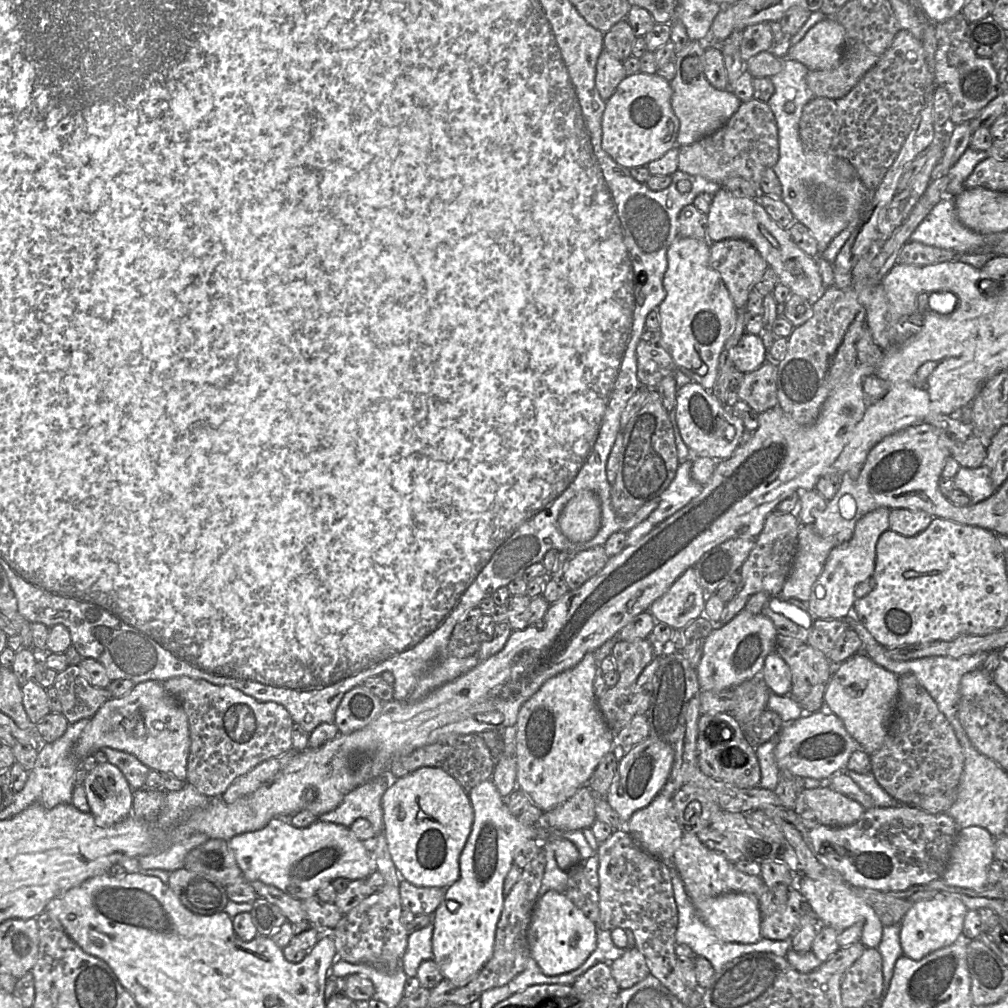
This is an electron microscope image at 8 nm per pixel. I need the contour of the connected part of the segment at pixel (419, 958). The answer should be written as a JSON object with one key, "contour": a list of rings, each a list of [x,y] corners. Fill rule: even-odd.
{"contour":[[[432,923],[420,930],[409,932],[407,948],[401,958],[402,969],[408,978],[416,977],[417,969],[422,962],[433,959],[432,934]]]}

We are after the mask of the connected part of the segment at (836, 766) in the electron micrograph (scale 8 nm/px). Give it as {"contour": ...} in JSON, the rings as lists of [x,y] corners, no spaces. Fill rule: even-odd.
{"contour":[[[820,712],[805,713],[797,720],[786,722],[774,740],[774,756],[780,771],[817,780],[825,780],[846,771],[852,753],[860,750],[859,744],[847,732],[840,718]]]}

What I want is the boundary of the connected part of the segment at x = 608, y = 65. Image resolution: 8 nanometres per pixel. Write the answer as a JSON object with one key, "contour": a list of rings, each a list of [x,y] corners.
{"contour":[[[606,49],[598,58],[595,83],[598,93],[604,101],[614,94],[620,82],[627,76],[622,61]]]}

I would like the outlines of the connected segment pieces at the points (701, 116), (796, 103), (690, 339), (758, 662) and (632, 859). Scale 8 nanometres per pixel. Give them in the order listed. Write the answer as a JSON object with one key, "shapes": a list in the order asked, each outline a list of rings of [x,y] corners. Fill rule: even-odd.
{"shapes":[[[[690,40],[676,55],[676,73],[670,81],[672,88],[671,107],[679,120],[676,146],[692,144],[719,130],[738,110],[742,101],[729,90],[715,88],[704,74],[705,41]]],[[[785,59],[783,69],[770,77],[775,91],[767,103],[775,116],[778,127],[779,159],[773,167],[773,171],[782,186],[781,199],[790,208],[794,218],[810,230],[817,240],[820,254],[853,219],[858,219],[858,223],[861,223],[863,209],[870,204],[872,191],[863,184],[858,176],[844,178],[840,175],[839,163],[847,162],[847,160],[829,153],[810,150],[802,142],[800,118],[806,104],[815,97],[807,84],[809,71],[801,62]],[[814,184],[824,184],[833,189],[842,199],[841,209],[832,214],[815,209],[810,203],[810,186]]],[[[678,237],[671,244],[667,251],[668,265],[663,279],[666,296],[658,306],[658,311],[662,340],[676,366],[693,382],[711,391],[718,376],[720,355],[726,341],[737,328],[740,312],[746,307],[738,309],[733,303],[720,274],[712,266],[709,246],[705,241],[688,237]]],[[[743,610],[726,624],[713,623],[713,628],[696,668],[700,689],[720,691],[760,676],[766,657],[774,652],[776,646],[778,633],[773,622],[761,613],[751,614]]],[[[627,826],[623,830],[615,830],[609,836],[607,840],[605,840],[602,844],[599,845],[595,855],[598,857],[598,879],[599,879],[599,919],[596,922],[597,928],[601,930],[612,931],[616,928],[629,929],[633,932],[635,938],[635,946],[645,957],[646,963],[648,965],[650,974],[656,977],[673,995],[675,995],[684,1005],[688,1007],[697,1007],[703,1006],[703,995],[701,990],[699,989],[691,989],[687,987],[681,979],[681,973],[678,967],[679,957],[675,953],[676,946],[676,931],[678,927],[678,910],[677,904],[674,898],[673,885],[672,885],[672,876],[671,876],[671,867],[669,867],[661,860],[660,858],[654,857],[644,851],[637,842],[631,837],[631,835],[627,832]]]]}

